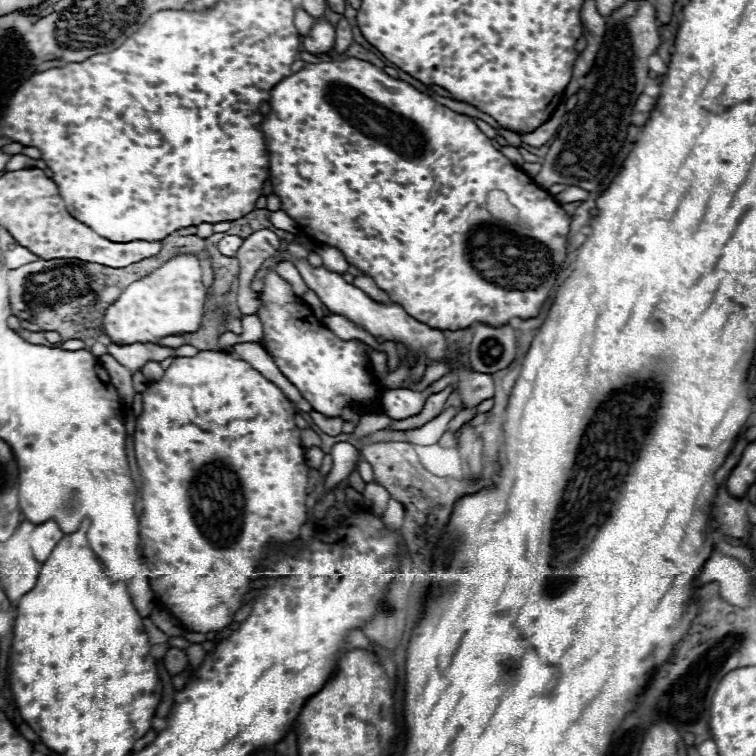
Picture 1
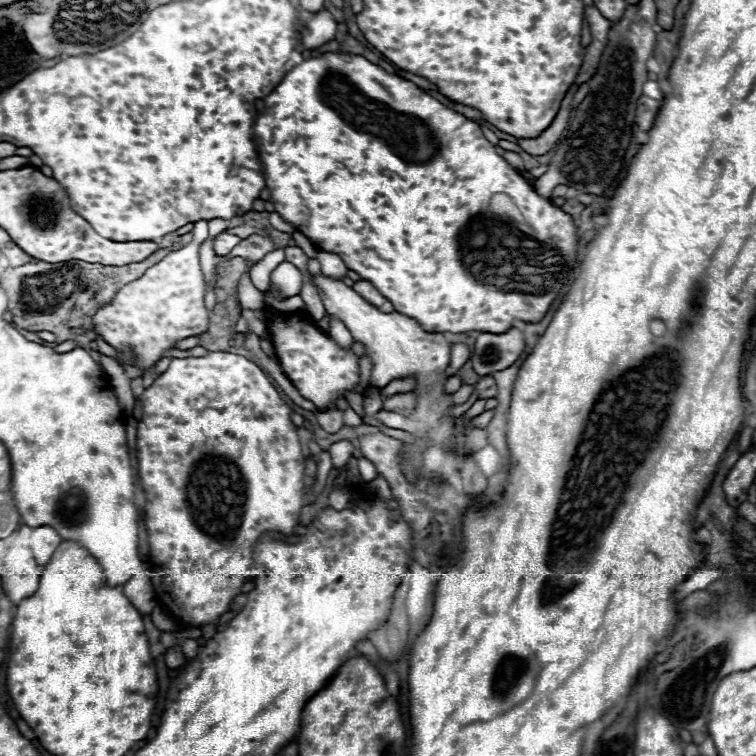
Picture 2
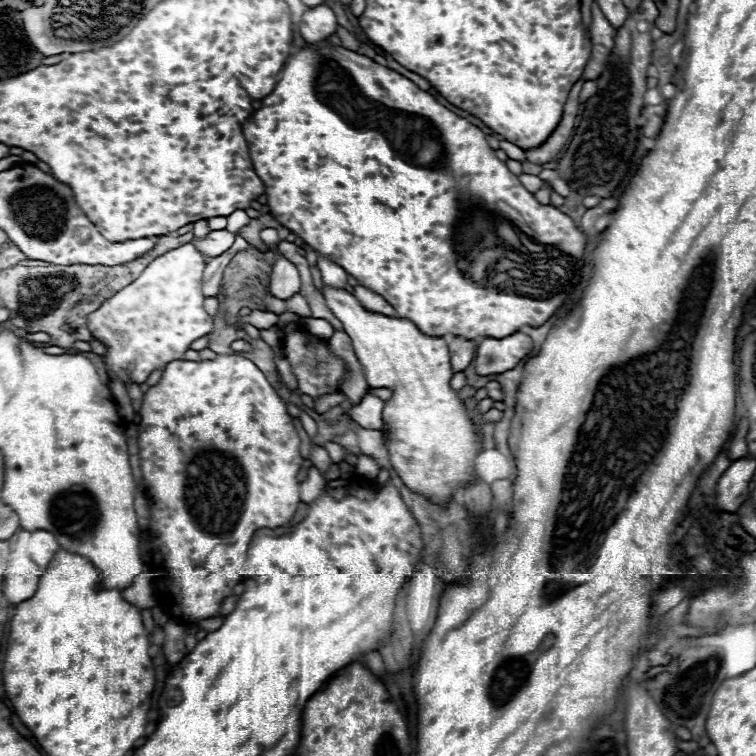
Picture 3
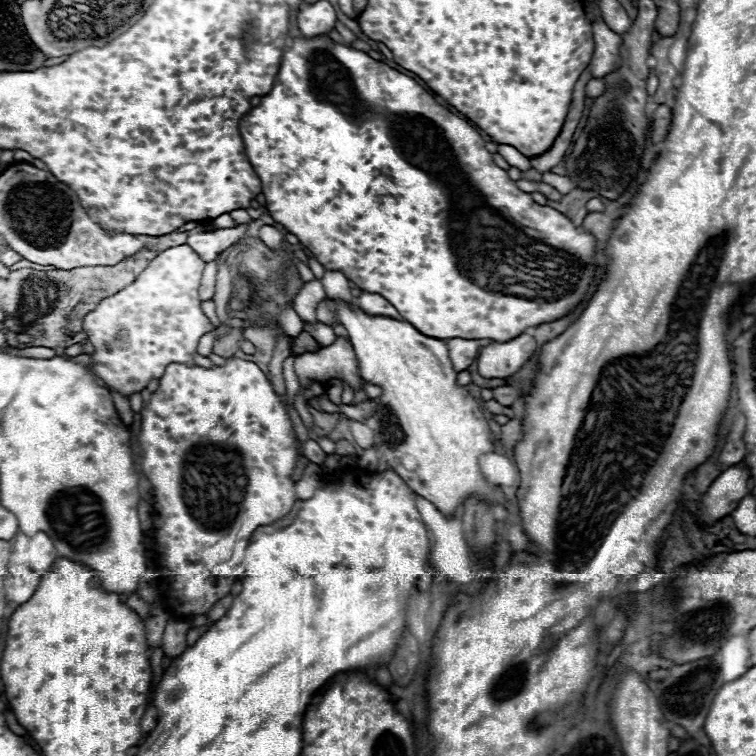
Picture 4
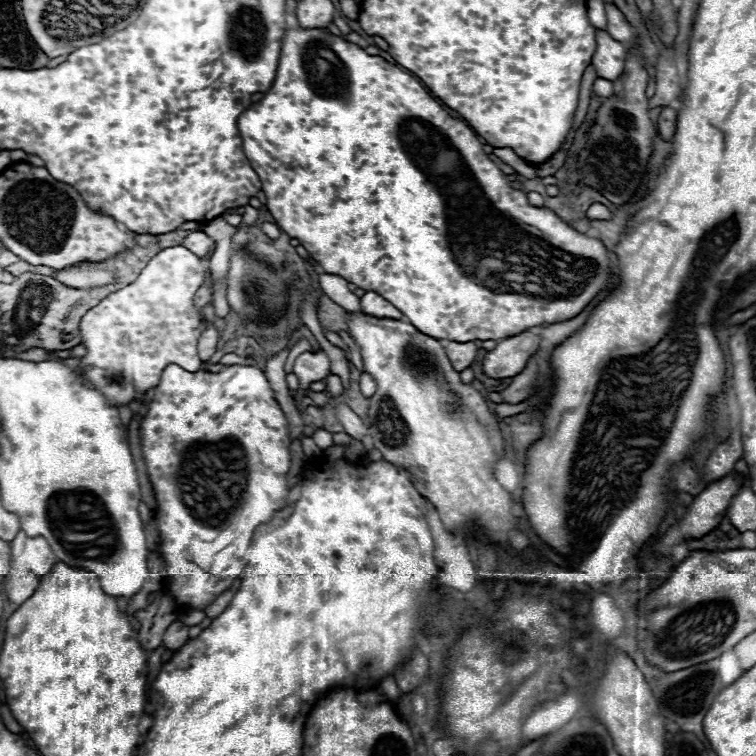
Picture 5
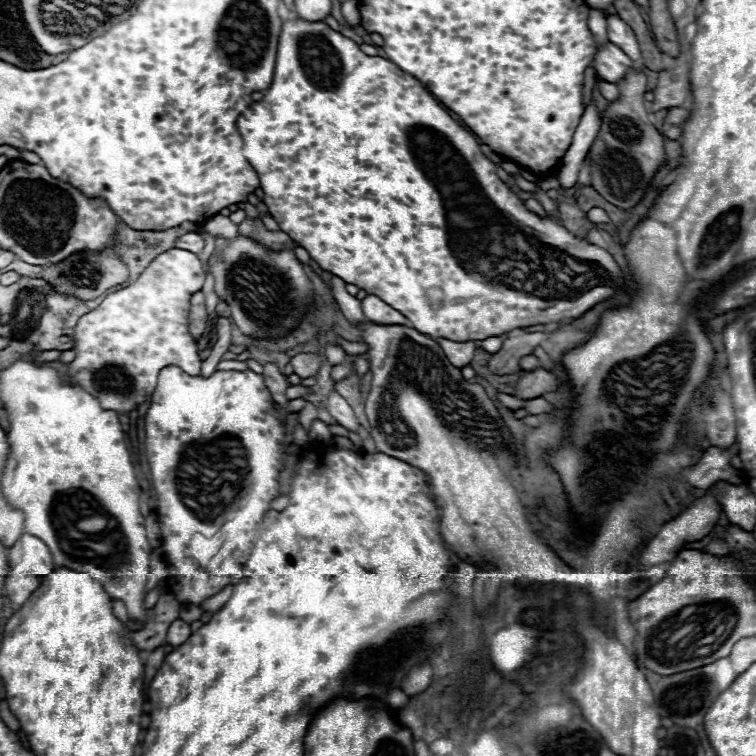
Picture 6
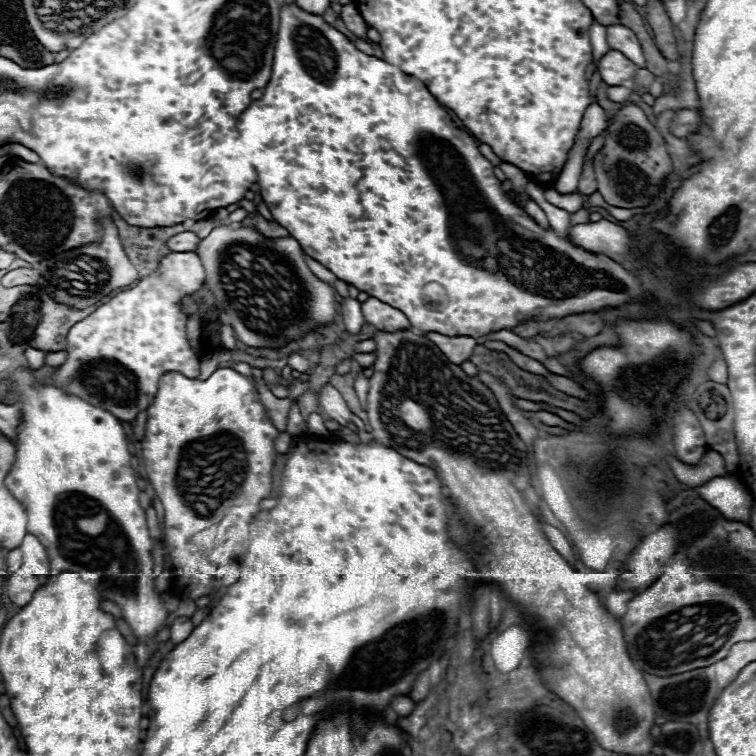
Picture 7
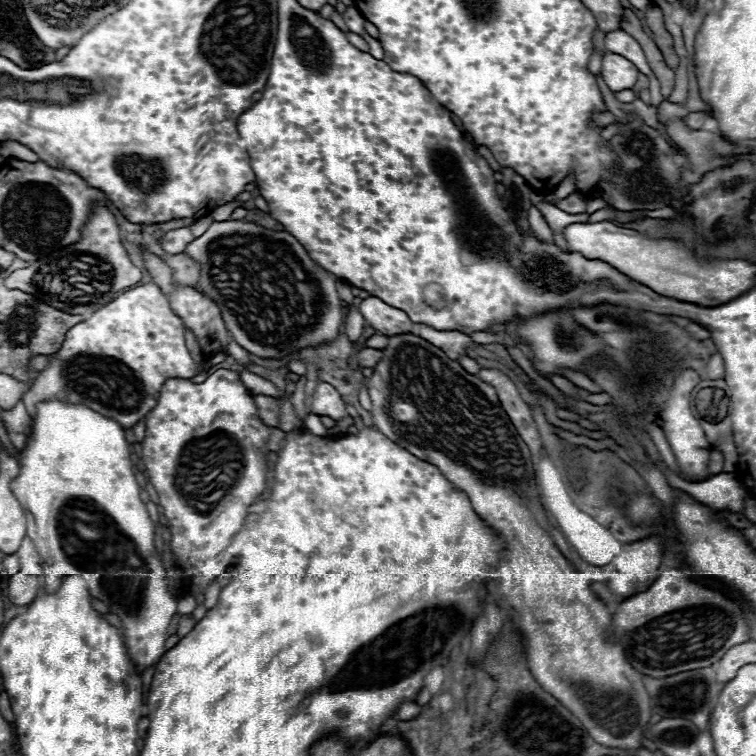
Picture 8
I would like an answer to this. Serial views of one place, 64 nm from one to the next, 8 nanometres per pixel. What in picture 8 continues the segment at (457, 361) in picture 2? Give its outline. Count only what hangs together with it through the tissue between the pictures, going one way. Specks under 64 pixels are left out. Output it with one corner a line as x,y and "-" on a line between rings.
418,324
418,336
438,346
454,360
458,360
458,356
466,352
468,344
472,344
472,340
458,330
434,330
432,326
426,326
426,324

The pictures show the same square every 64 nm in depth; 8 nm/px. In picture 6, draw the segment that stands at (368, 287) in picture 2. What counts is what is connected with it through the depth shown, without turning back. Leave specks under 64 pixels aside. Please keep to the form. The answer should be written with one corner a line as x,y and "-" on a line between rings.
368,294
362,300
362,310
368,322
378,322
382,326
392,326
392,324
400,324
400,326
410,326
408,318
402,316
398,310
394,310
392,306
388,306
386,302
382,302
378,296

